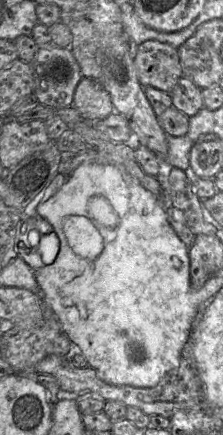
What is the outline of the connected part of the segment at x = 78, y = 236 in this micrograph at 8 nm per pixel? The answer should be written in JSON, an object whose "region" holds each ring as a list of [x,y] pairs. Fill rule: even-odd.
{"region":[[[79,215],[64,220],[63,231],[73,252],[84,259],[93,260],[103,250],[103,238],[92,222]]]}

